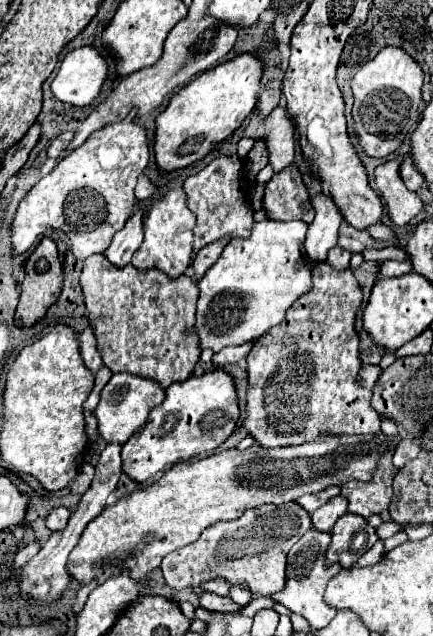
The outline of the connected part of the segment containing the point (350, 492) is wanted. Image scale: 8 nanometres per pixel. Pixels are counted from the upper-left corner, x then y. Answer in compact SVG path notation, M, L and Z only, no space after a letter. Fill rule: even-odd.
M390 445L388 451L378 459L376 469L372 473L372 481L368 483L348 481L340 485L340 495L348 499L350 513L370 517L388 509L392 501L392 477L398 471L392 465L392 455L394 455L394 447Z

